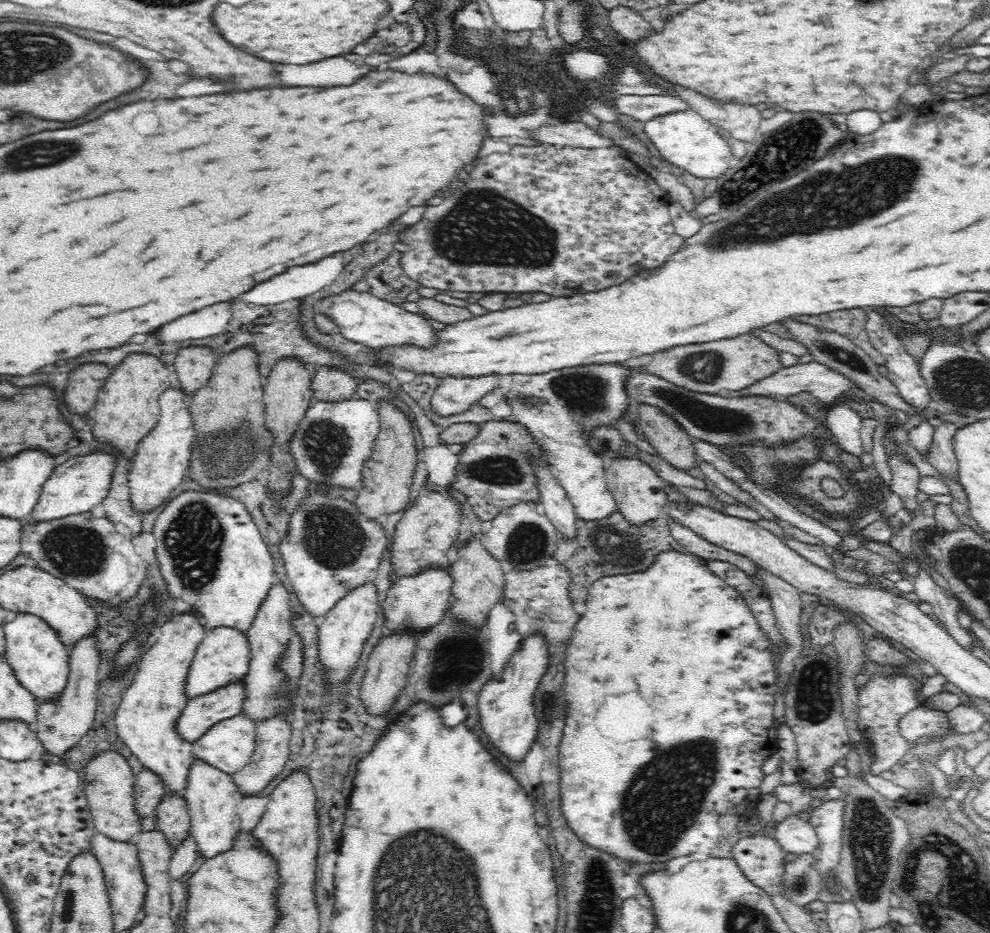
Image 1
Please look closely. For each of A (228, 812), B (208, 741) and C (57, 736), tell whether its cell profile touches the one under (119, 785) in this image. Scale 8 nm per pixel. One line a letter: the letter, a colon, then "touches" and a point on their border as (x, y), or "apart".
A: apart
B: apart
C: apart

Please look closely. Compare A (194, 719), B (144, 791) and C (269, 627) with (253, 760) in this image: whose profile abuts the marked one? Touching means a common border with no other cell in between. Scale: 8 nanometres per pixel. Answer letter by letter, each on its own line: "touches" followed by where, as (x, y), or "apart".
A: apart
B: apart
C: touches (271, 717)

